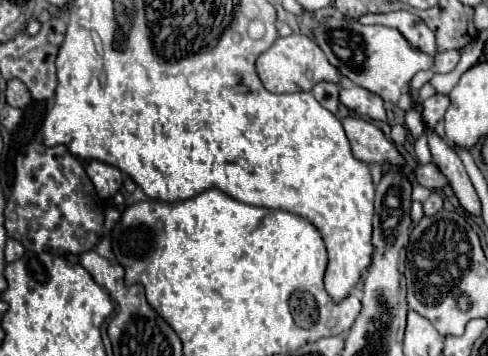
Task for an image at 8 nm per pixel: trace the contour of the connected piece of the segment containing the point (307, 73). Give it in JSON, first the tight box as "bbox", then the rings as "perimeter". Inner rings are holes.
{"bbox":[257,34,343,94],"perimeter":[[[291,34],[287,38],[277,38],[273,46],[257,58],[257,74],[263,86],[275,94],[289,94],[289,92],[311,92],[311,88],[319,82],[333,82],[341,84],[343,76],[335,66],[331,66],[315,44],[313,38],[303,34]]]}

